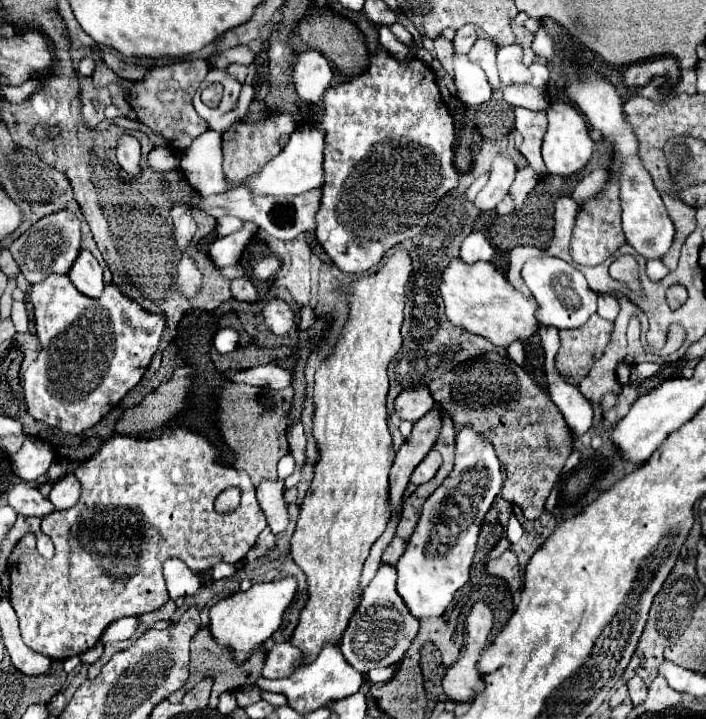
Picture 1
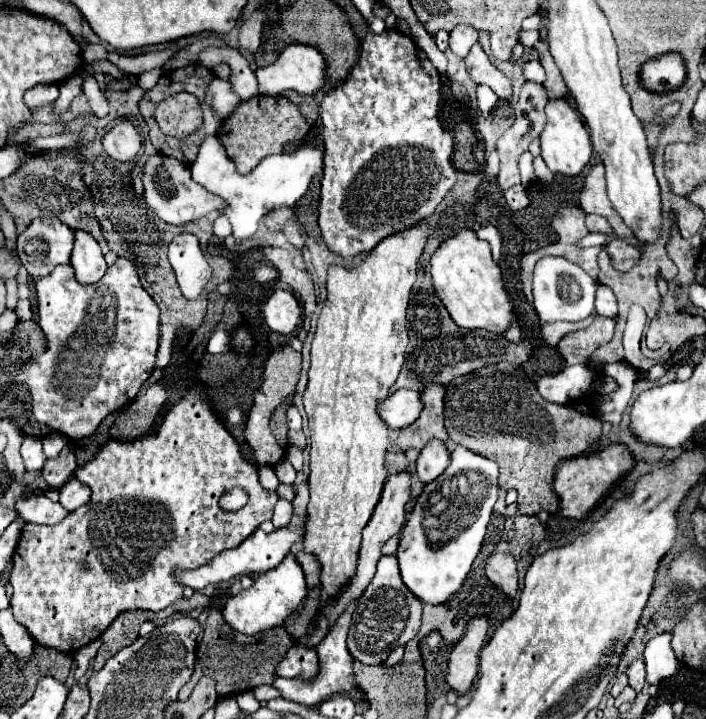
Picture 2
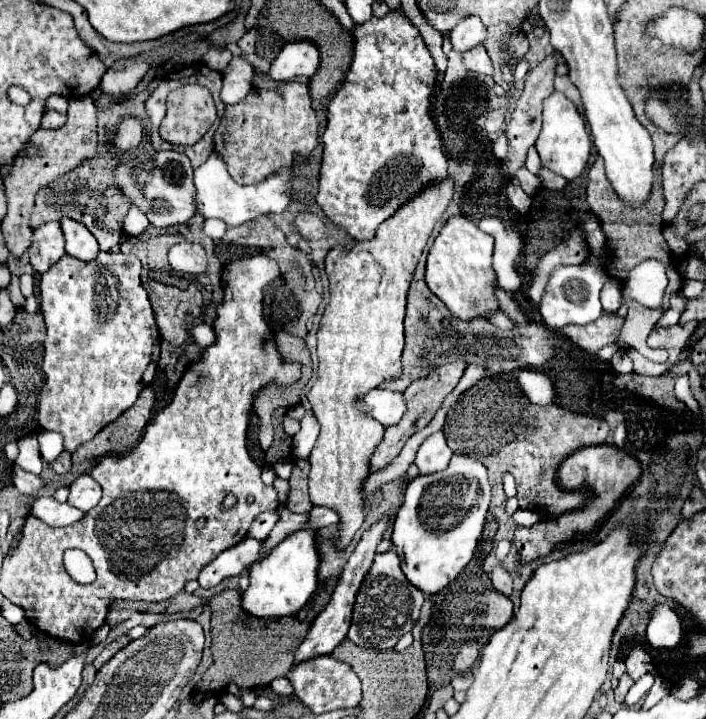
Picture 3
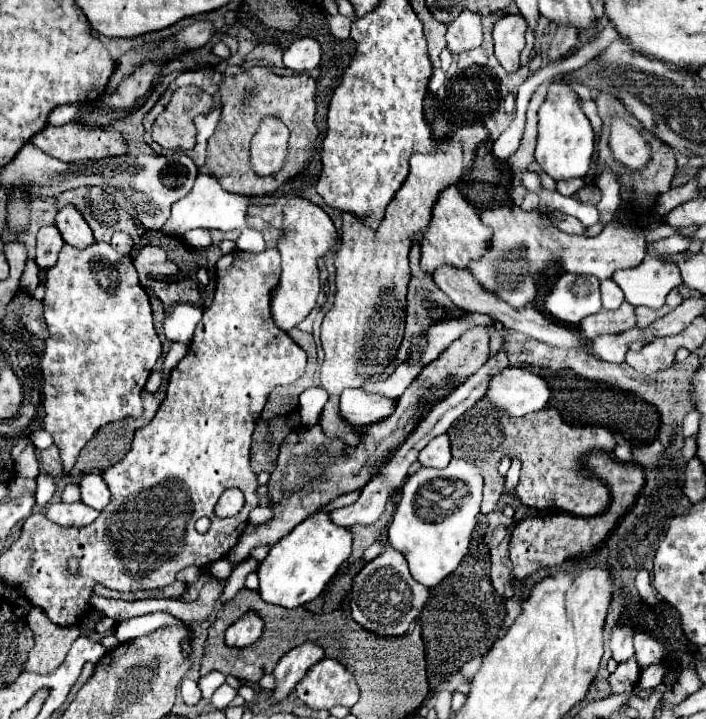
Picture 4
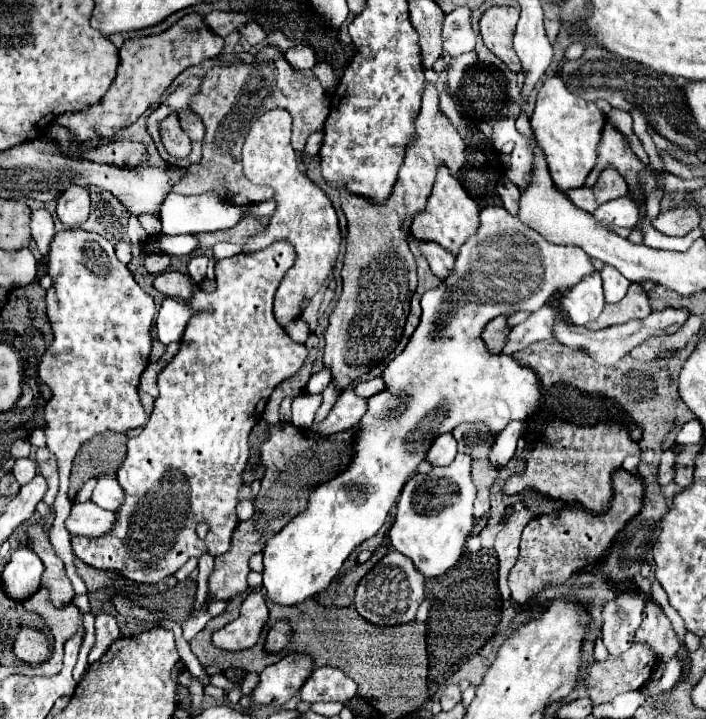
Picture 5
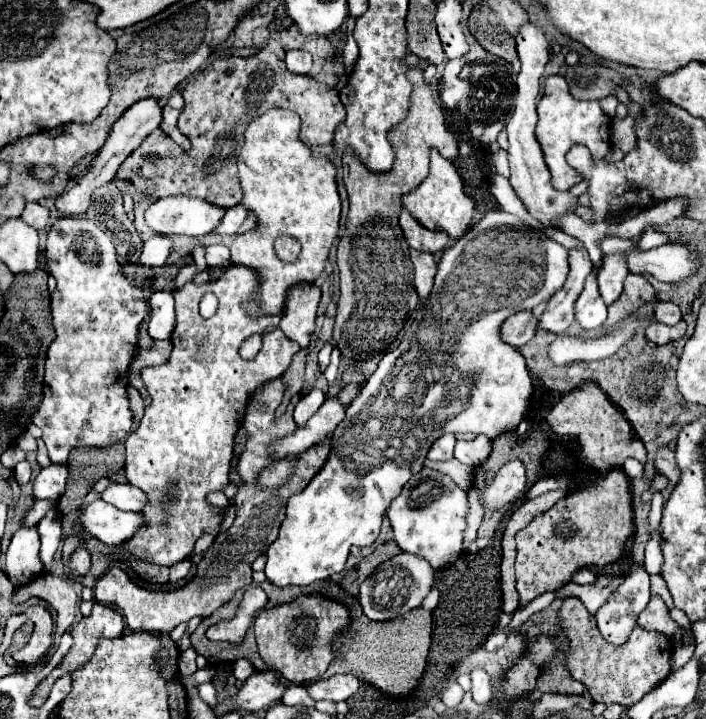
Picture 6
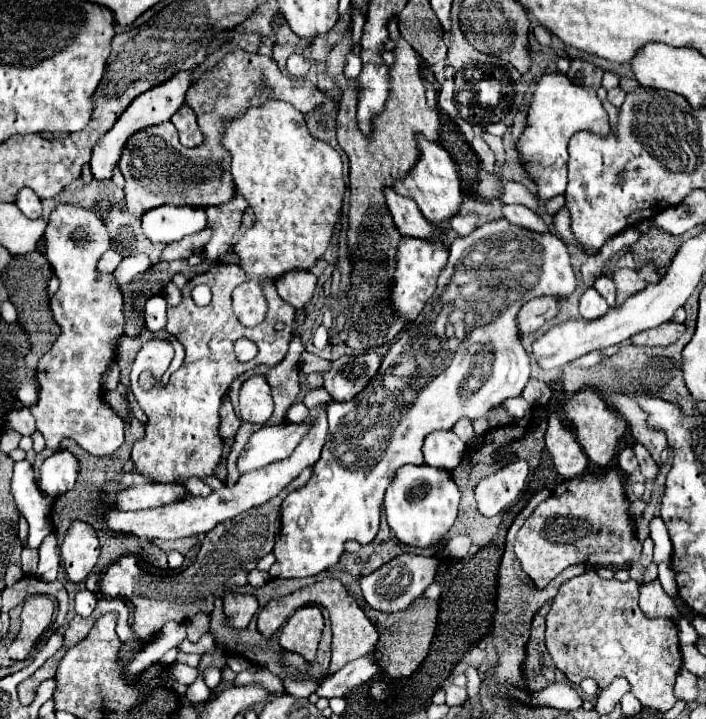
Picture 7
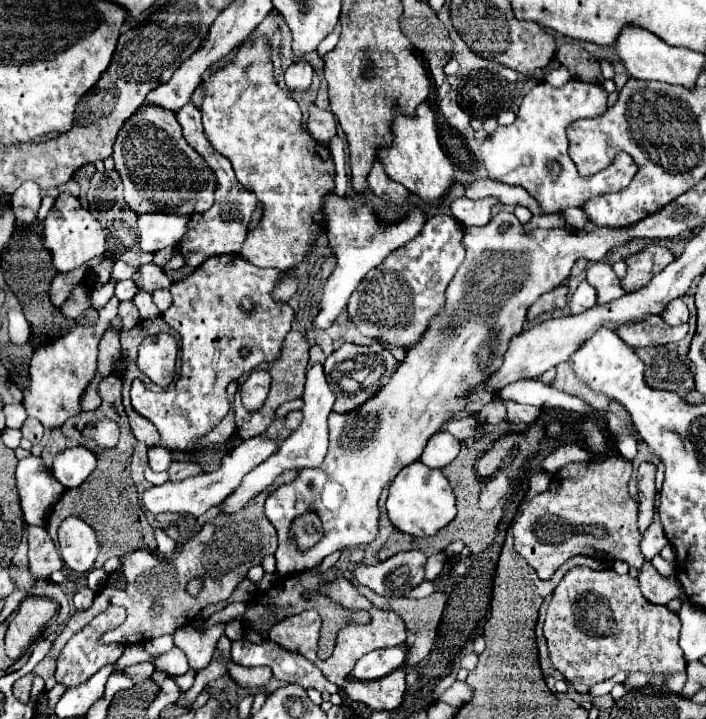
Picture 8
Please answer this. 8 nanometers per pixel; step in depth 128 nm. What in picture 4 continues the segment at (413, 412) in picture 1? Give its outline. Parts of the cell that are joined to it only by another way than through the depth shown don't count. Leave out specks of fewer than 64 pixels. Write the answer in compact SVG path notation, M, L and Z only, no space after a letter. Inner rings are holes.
M348 388L342 392L340 398L340 416L344 422L352 426L364 426L372 422L380 422L394 410L394 400L380 396L380 394L368 394L362 388Z

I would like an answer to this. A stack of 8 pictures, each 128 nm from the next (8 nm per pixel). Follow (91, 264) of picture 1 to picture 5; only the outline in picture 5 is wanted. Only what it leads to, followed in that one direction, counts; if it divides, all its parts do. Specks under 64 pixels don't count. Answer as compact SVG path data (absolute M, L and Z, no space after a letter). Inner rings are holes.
M84 186L68 188L60 194L56 204L56 214L66 228L78 228L90 212L90 192Z

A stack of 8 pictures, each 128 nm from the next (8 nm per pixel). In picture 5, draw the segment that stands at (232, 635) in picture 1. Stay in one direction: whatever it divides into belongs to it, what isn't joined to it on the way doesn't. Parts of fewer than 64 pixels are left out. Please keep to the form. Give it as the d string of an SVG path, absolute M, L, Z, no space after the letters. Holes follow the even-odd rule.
M488 206L480 212L480 228L464 242L456 256L452 274L438 288L428 290L422 304L422 318L408 346L382 370L384 390L368 398L368 412L356 424L352 462L330 482L310 490L308 506L296 514L264 548L264 590L266 596L282 606L298 604L314 596L332 582L350 552L372 538L396 504L404 482L416 474L432 442L442 432L452 432L462 422L482 422L492 434L500 434L512 420L524 420L540 404L540 384L536 374L520 366L512 356L492 354L482 340L486 324L496 316L542 308L552 296L572 288L594 270L590 256L578 246L560 246L544 240L536 230L524 226L502 206Z

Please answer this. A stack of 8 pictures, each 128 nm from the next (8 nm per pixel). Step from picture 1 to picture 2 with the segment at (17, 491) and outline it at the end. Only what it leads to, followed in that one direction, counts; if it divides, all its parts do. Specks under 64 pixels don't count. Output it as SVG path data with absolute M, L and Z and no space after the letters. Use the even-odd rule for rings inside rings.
M44 494L20 498L16 504L16 512L26 522L34 522L34 524L58 524L70 514L60 502L52 502Z

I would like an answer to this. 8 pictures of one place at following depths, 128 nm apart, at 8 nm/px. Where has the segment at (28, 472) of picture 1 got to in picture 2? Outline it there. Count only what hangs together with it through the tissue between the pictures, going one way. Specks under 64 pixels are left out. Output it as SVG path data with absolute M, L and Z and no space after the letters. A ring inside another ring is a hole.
M24 436L20 454L22 454L22 460L24 460L24 464L26 464L26 470L40 472L40 470L44 468L46 456L44 456L44 452L42 452L42 442L40 442L38 436Z

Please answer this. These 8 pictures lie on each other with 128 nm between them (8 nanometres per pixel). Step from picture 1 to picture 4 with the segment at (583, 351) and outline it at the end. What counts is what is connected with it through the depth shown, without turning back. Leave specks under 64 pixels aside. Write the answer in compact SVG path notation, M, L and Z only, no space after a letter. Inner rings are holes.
M622 302L618 310L600 310L598 314L584 318L578 326L584 330L586 338L592 340L598 334L616 334L636 326L636 312L630 302Z

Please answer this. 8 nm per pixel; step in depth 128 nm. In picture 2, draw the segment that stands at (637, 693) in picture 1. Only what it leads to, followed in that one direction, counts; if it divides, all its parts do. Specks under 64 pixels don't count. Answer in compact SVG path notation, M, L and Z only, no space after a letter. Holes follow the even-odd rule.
M634 658L632 660L632 664L626 668L626 674L628 674L628 684L636 690L636 692L640 692L642 690L642 686L644 686L644 676L646 676L646 672L644 672L644 660L642 658Z

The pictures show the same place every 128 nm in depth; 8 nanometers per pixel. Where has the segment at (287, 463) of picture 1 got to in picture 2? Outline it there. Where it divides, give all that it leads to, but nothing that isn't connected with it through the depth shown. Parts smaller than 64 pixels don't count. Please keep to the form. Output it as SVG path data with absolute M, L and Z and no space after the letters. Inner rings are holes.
M290 446L286 450L286 458L292 462L292 466L300 472L302 470L302 462L304 462L304 450L298 448L298 446Z

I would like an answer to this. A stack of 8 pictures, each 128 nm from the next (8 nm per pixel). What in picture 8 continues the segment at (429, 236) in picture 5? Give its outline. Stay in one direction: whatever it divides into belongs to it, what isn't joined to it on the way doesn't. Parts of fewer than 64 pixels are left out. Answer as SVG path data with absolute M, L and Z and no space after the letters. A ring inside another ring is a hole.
M427 101L422 102L416 108L416 114L408 116L400 110L400 106L394 106L392 110L394 120L392 120L392 144L382 146L378 150L378 160L384 164L386 174L404 184L410 192L418 194L422 200L436 204L440 196L446 194L450 184L454 182L454 170L452 162L442 150L438 142L438 132L436 132L436 117Z

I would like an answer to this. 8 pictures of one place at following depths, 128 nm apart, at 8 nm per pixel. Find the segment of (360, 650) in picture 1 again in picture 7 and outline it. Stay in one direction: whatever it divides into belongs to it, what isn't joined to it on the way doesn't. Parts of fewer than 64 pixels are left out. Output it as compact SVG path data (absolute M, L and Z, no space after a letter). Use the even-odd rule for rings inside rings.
M400 554L394 560L386 562L378 570L374 570L368 576L360 578L360 588L364 594L364 600L382 612L396 612L408 608L416 598L422 596L424 588L434 582L436 576L436 558L426 558L420 554Z

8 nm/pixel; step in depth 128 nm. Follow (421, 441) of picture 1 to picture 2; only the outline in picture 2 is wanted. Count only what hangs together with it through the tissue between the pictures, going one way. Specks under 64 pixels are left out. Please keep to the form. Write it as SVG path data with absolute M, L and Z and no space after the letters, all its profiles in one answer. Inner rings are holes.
M402 472L402 474L394 474L390 476L390 480L384 484L384 492L382 492L382 498L380 502L376 504L376 510L370 518L370 522L366 524L364 532L362 532L362 546L360 546L360 552L358 552L358 566L356 566L356 572L352 576L352 582L348 582L348 586L344 586L330 602L328 606L324 606L324 618L328 620L328 630L332 630L332 626L336 624L336 620L340 618L340 614L356 600L360 598L360 594L364 592L364 588L368 586L368 582L374 578L374 572L376 572L376 562L378 558L382 556L382 544L396 536L400 532L400 528L404 526L404 518L406 518L406 504L410 502L410 472Z

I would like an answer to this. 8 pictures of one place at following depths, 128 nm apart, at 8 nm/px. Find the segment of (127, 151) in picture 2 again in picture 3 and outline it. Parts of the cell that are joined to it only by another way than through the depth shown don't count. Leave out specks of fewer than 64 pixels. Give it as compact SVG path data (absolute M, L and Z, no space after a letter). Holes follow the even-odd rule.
M126 118L124 122L118 124L112 144L118 150L126 152L126 150L136 148L140 144L140 140L142 140L142 126L140 126L140 122L136 118Z

